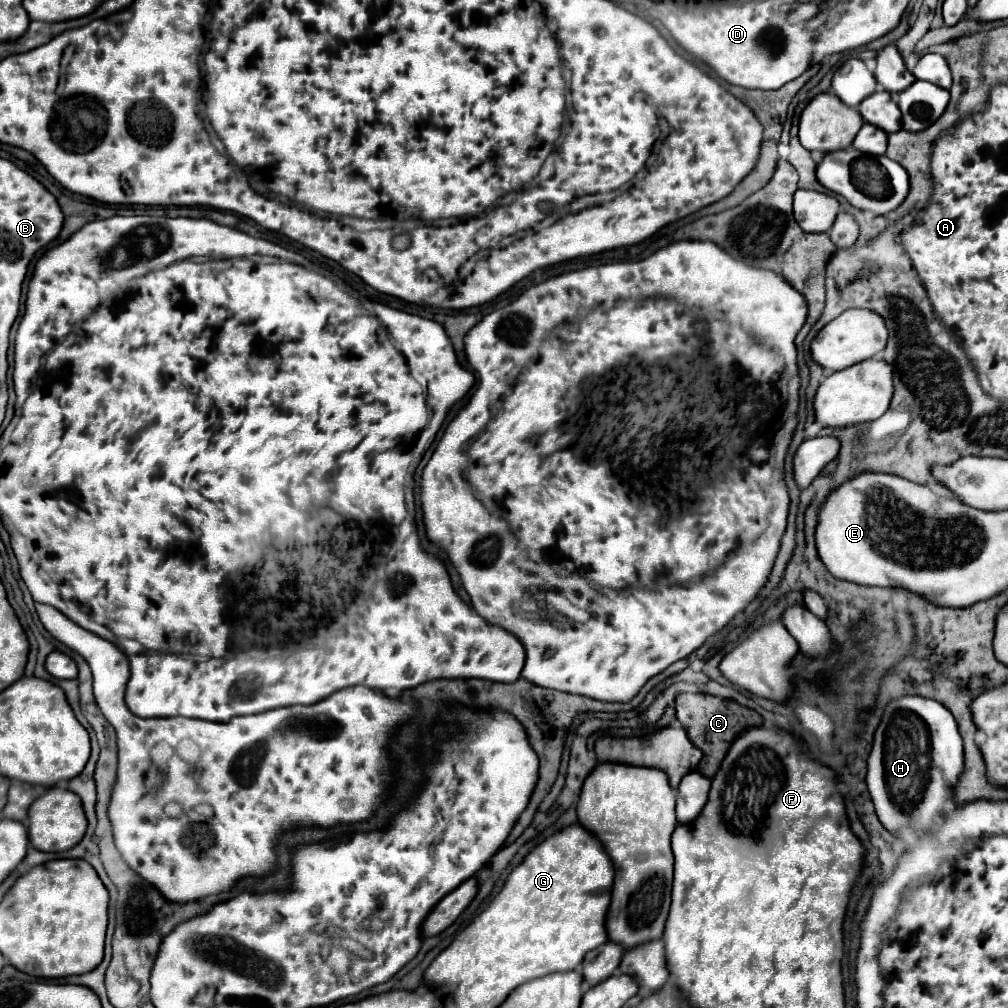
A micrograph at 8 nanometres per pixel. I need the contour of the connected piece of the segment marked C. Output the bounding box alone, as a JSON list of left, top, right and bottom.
[676,694,764,778]

